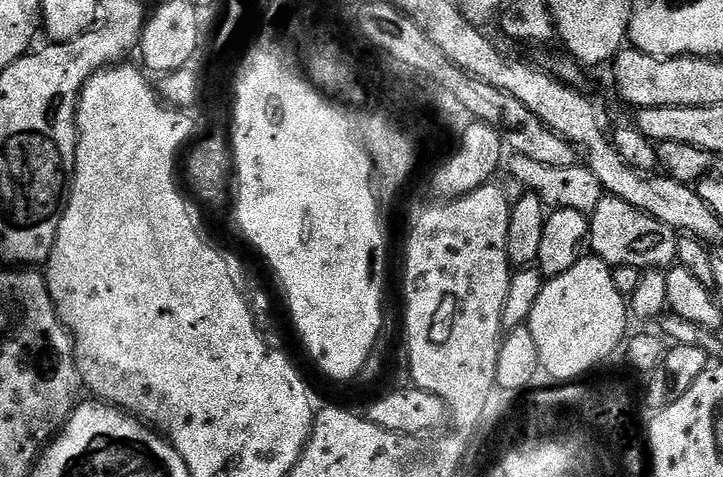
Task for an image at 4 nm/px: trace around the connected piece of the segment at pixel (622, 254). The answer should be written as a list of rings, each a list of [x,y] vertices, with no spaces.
[[[603,195],[603,198],[591,213],[589,219],[589,247],[593,255],[605,261],[609,267],[620,267],[622,265],[634,266],[643,271],[661,271],[675,265],[677,261],[677,246],[679,237],[677,231],[660,223],[652,216],[630,206],[628,202],[622,202],[617,196]]]

